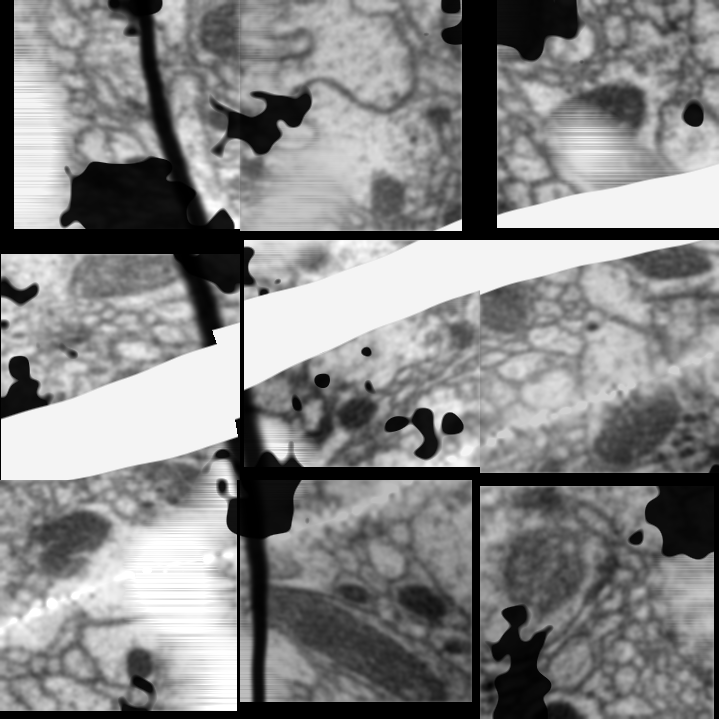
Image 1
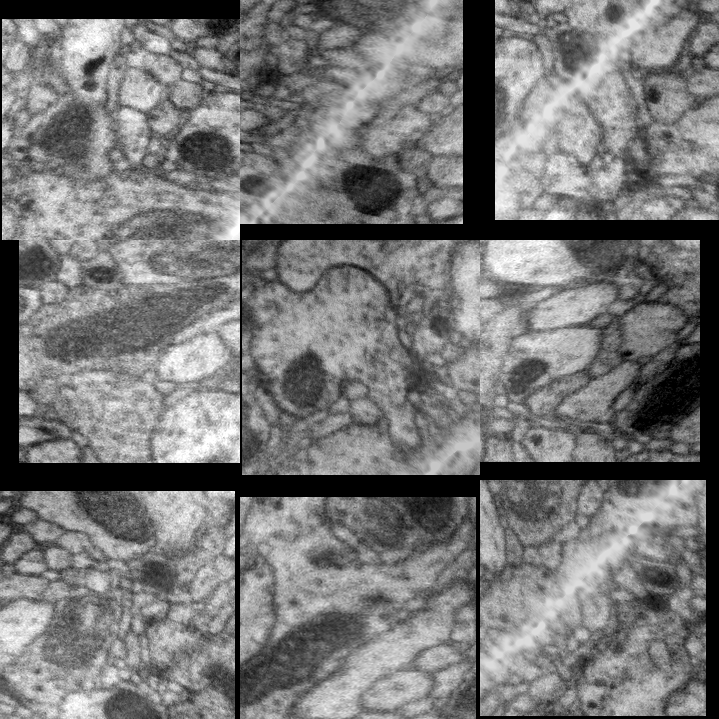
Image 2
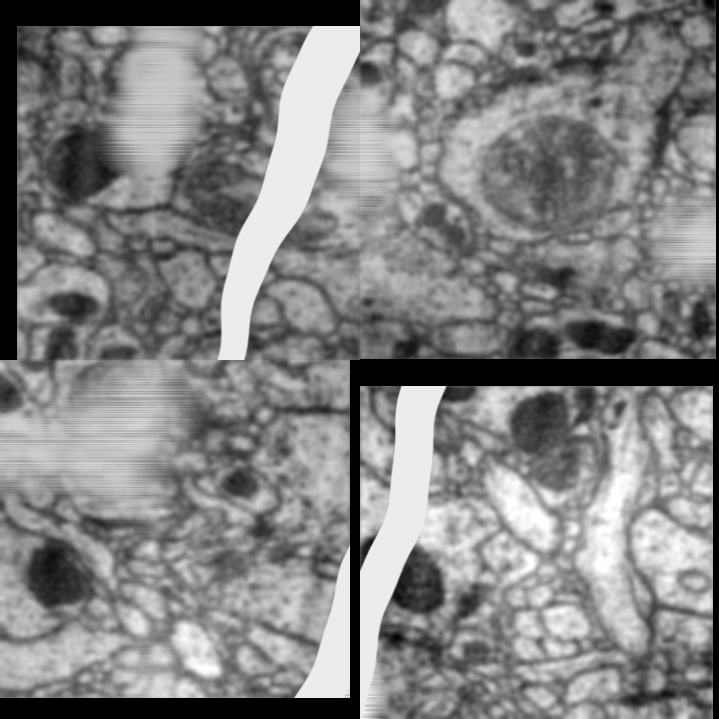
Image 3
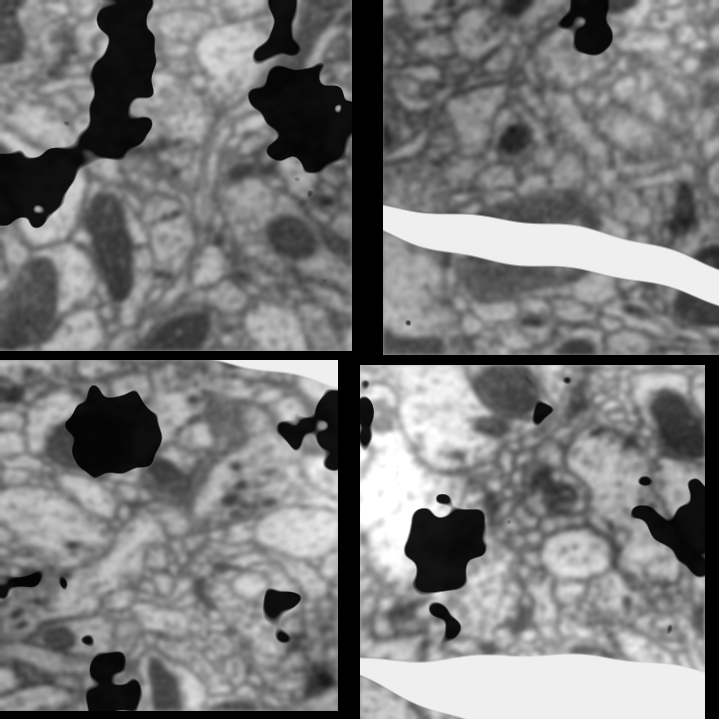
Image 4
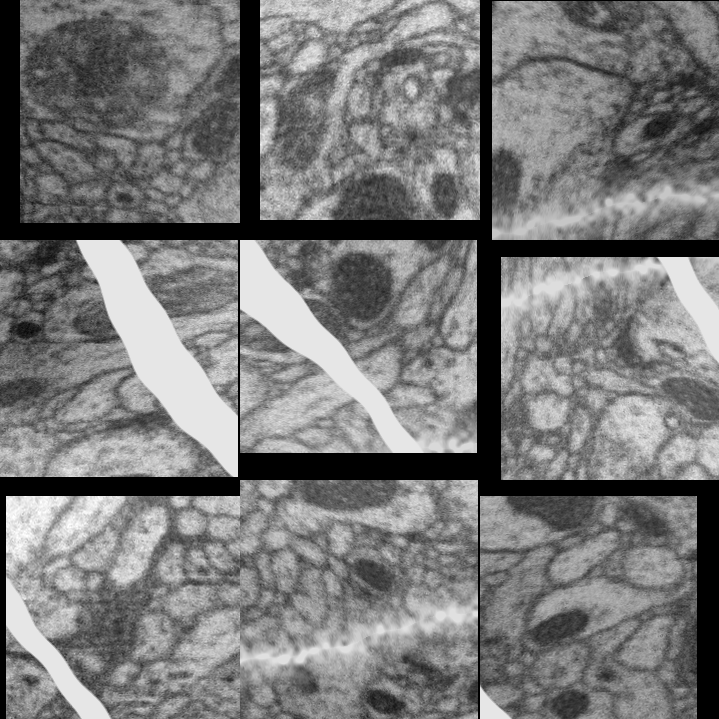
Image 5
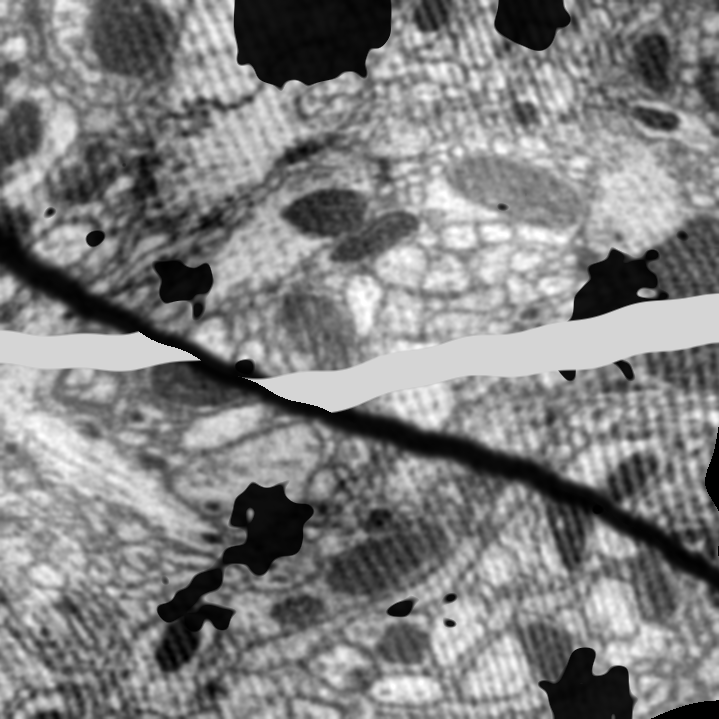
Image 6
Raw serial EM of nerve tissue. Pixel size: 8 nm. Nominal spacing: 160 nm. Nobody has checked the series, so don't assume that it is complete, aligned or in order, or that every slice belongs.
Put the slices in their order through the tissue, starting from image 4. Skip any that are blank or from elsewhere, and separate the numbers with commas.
4, 6, 1, 2, 5, 3

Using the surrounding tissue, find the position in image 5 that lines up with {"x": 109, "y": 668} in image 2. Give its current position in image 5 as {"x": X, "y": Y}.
{"x": 344, "y": 165}

